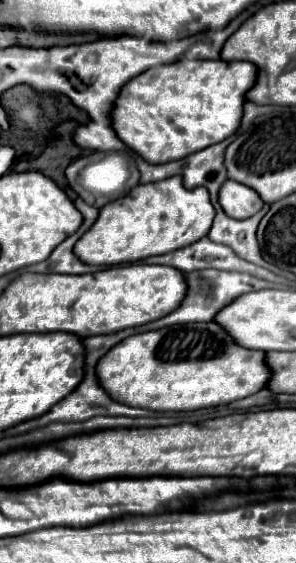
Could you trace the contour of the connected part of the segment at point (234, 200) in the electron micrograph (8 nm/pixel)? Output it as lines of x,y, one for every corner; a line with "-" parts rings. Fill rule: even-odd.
227,180
219,192
219,204
231,218
251,218
263,208
265,202
253,188

